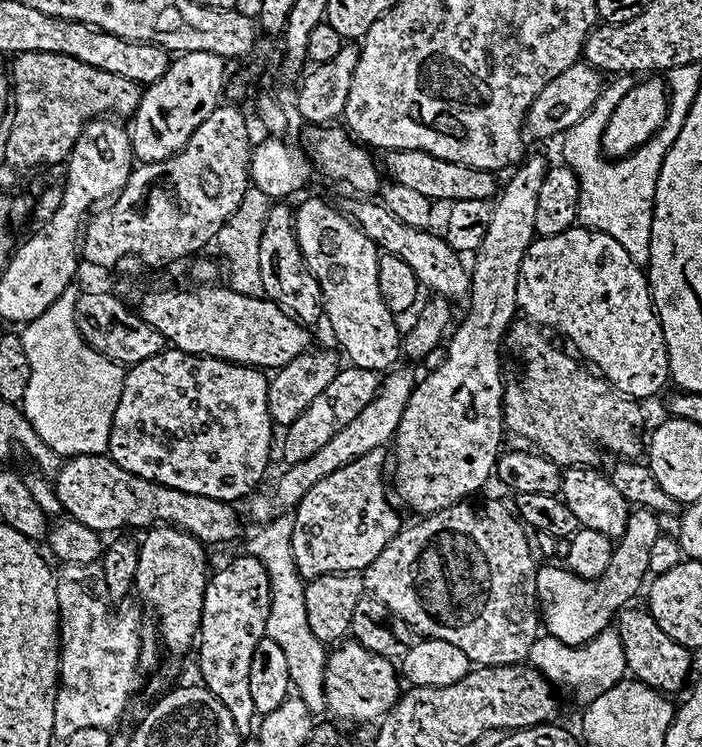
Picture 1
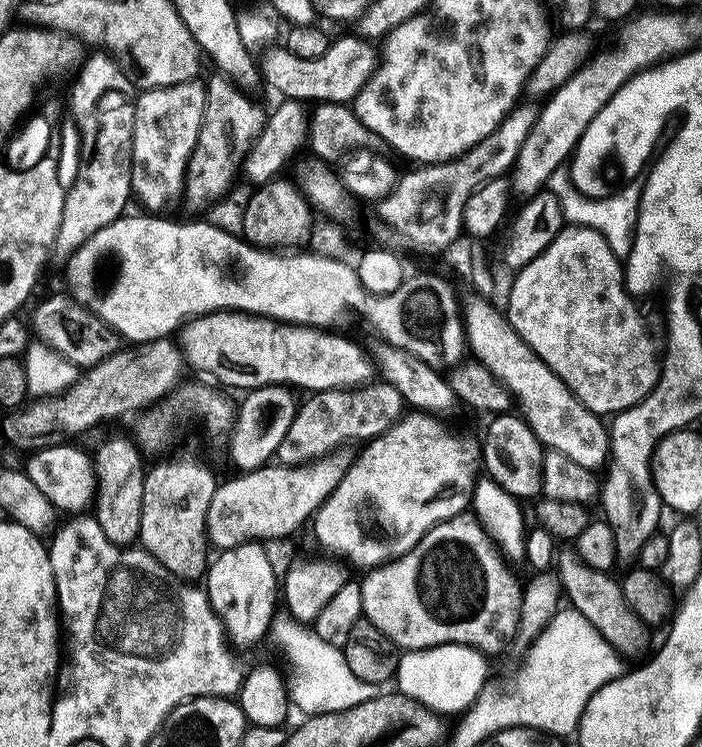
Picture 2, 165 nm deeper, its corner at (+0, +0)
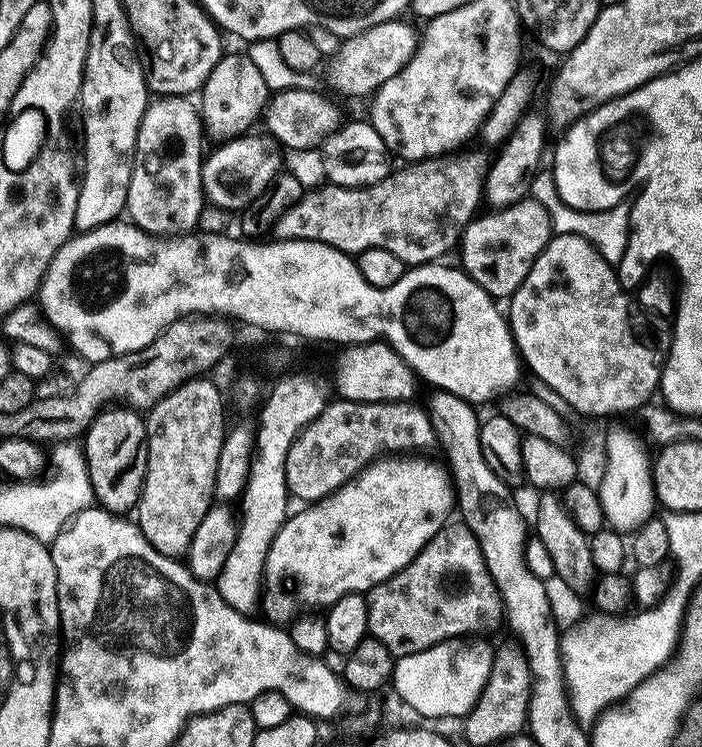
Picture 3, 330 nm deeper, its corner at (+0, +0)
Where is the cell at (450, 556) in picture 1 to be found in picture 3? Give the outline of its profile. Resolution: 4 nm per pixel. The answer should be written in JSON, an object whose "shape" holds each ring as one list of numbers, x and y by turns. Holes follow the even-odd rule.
{"shape":[[452,522,441,528,438,535,401,572,396,572,389,580,383,580,367,593,369,633,375,640,382,642,382,646,386,646,386,650,390,650,394,658,418,654,443,640,479,633,476,632,479,628,486,627,496,615,501,615,500,591,492,581,480,543,468,529,467,523,459,523]]}

